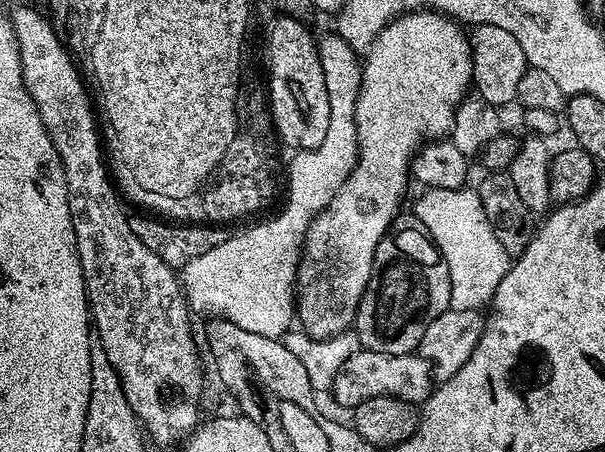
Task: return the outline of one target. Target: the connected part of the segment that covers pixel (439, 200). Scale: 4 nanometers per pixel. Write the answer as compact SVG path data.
M472 187L443 190L430 188L413 204L416 223L433 239L451 274L451 302L455 310L481 310L493 300L499 282L507 274L511 259L487 220L480 196Z

